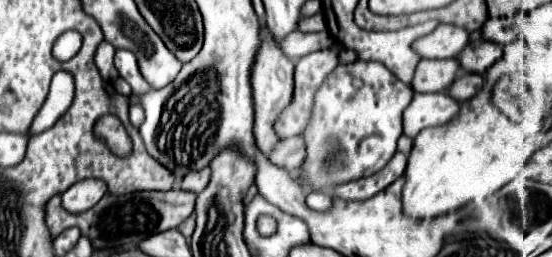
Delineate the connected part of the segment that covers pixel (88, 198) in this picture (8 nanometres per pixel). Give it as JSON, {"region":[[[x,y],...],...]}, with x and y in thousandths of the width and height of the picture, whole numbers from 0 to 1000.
{"region":[[[150,700],[111,755],[111,802],[121,825],[150,825],[161,817],[190,747],[194,724],[183,700]]]}

